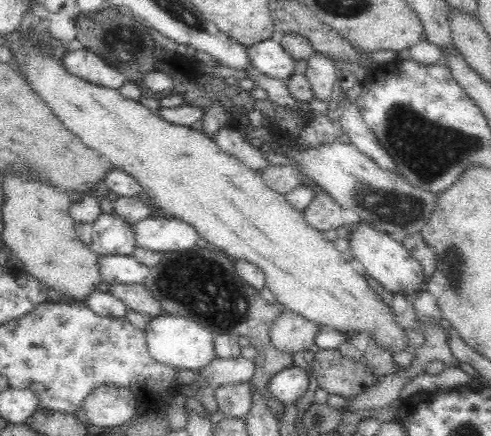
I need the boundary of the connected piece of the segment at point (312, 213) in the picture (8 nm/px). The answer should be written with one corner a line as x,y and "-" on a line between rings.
323,190
317,191
316,196
302,213
306,223
322,233
329,230
336,231
345,226
341,206

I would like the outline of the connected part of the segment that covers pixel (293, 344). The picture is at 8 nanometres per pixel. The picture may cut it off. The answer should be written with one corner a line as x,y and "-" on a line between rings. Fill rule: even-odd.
286,308
270,327
270,343
288,353
298,354
305,350
318,350
314,340
320,330
320,324
306,319
301,314

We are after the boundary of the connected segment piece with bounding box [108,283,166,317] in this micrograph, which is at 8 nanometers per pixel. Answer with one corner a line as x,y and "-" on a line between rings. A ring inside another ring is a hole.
112,283
108,293
122,300
130,310
153,317
166,313
161,308
160,301
154,298
154,295
143,284

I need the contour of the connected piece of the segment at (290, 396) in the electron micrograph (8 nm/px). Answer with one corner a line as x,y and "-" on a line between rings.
292,365
274,374
268,384
270,395
282,401
286,406
297,405
310,386
310,378
306,370

